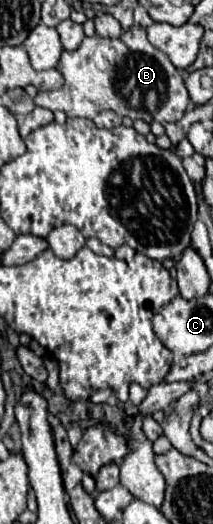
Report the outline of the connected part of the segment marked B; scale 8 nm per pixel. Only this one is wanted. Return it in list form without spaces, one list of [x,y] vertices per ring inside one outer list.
[[[131,27],[119,39],[85,37],[77,51],[61,53],[57,71],[65,77],[65,85],[55,91],[39,91],[35,105],[51,111],[61,109],[67,117],[93,119],[99,111],[111,109],[121,117],[167,123],[179,121],[187,111],[189,93],[181,73],[163,51],[149,43],[143,27]]]

